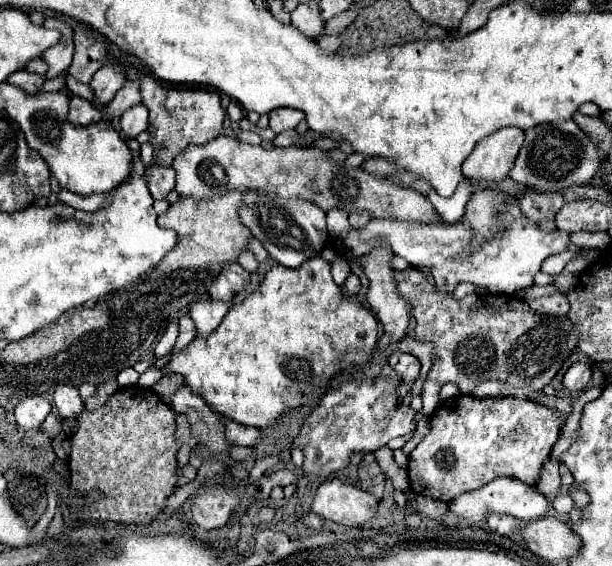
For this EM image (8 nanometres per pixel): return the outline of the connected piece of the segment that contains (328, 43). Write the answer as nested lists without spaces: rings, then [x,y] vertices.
[[[329,35],[329,37],[319,37],[317,43],[325,53],[335,53],[341,45],[341,39],[339,39],[339,35]]]

